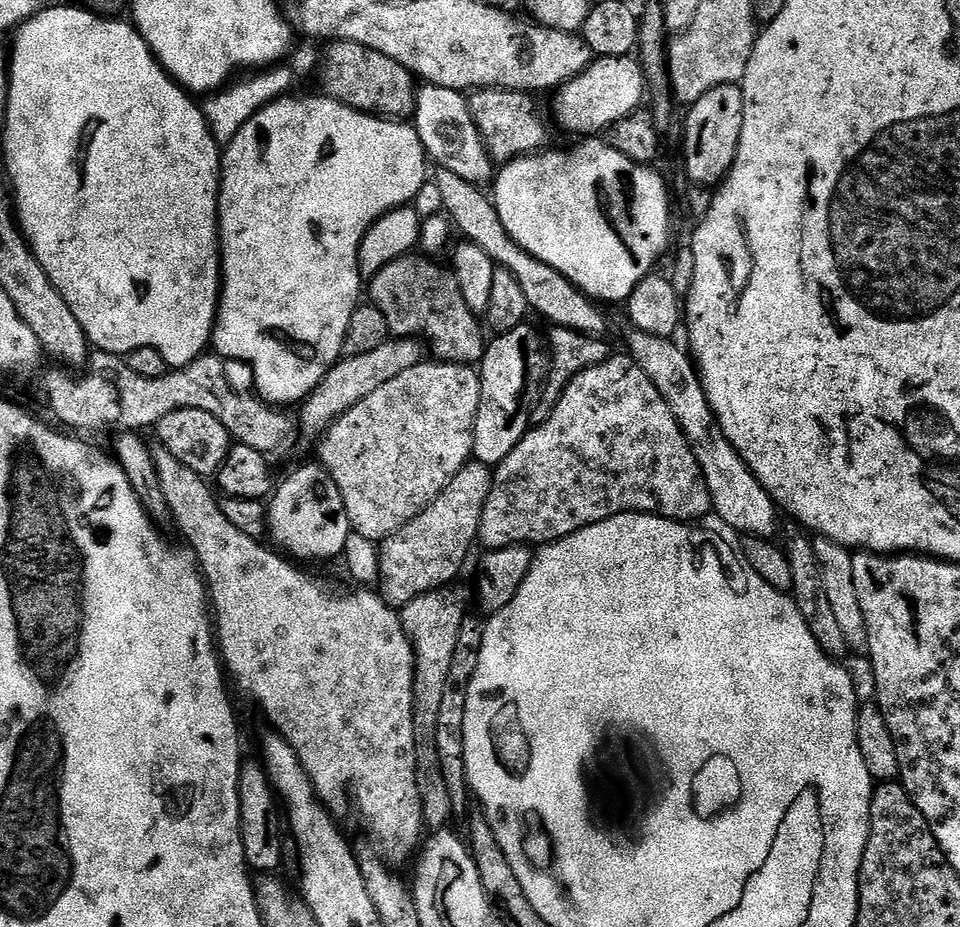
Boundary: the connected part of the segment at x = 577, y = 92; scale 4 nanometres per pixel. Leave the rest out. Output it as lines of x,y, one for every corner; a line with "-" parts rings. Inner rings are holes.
602,56
593,59
582,74
578,74
573,80
569,80
563,88
555,93
556,96
556,120
568,132
577,132
580,138
592,138
597,134
607,133
614,126
614,122
622,122
630,114
641,111
646,100
646,81
644,70
640,66
639,59
632,56

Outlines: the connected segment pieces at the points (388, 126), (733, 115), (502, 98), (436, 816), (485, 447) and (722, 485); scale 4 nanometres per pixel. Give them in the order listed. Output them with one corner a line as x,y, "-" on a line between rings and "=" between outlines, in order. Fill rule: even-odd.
289,94
272,104
267,104
258,114
254,114
254,118
250,118
250,122
246,122
246,126
242,126
242,130
238,130
238,134
234,134
232,141
223,149
220,161
220,266
222,269
222,287
220,289
220,311
216,313
216,328
212,331
211,347
214,349
215,355
223,358
225,361
241,360
242,363
249,364
252,367
252,380
256,383
256,388
254,388
255,395
259,396
264,403
273,406
288,406
284,404
296,406
307,400
308,395
320,385
322,378
326,378
329,370
332,369
337,360
341,359
344,351
346,330
350,326
350,318
362,300
362,284
360,288
362,277
360,275
360,267
358,266
358,250
360,249
362,238
366,238
366,230
370,230
370,226
374,226
374,222
378,222
378,218
382,218
387,212
393,212
395,208
402,208
413,203
412,199
423,190
424,179
428,176
428,168
430,169
430,161
415,127
409,126
404,122
397,122
379,116
357,114
352,108
343,107
338,101
333,100
327,94
315,95
295,96
295,94
=
740,84
714,86
714,90
706,90
698,102
687,109
688,117
684,120
684,168
688,171
692,184
716,186
723,181
734,166
734,158
738,154
738,146
742,138
742,118
744,117
744,90
=
481,88
471,93
472,117
493,161
518,160
539,153
547,145
548,128
532,100
529,93
507,92
505,88
=
452,586
435,588
399,609
404,633
410,638
416,655
414,678
416,773
424,822
432,830
447,829
448,820
453,819
450,794
446,790
446,782
442,782
438,750
434,746
434,730
438,730
438,709
442,702
442,694
446,691
446,674
450,674
450,662
454,662
454,645
458,643
458,630
462,630
462,622
466,615
464,600
454,589
=
531,323
519,324
514,330
501,332
496,341
484,350
484,358
478,365
480,374
480,405
474,426
472,455
481,464
501,464
518,446
532,422
532,407
540,400
546,377
550,371
550,356
546,351
546,340
531,328
=
635,330
629,333
627,355
631,356
633,362
643,370
646,378
654,382
666,406
670,406
670,414
674,414
694,458
698,458
698,466
710,490
715,519
721,520
738,534
772,540
775,537
776,515
778,515
776,504
768,491
754,478
754,474
748,469
738,450
734,450
726,434
722,434
691,355
685,349
683,352
675,344
677,342
675,339

